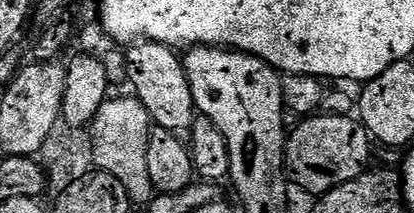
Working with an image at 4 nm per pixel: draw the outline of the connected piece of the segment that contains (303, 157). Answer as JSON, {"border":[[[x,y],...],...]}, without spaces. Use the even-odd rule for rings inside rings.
{"border":[[[317,112],[312,116],[306,117],[304,120],[298,121],[301,122],[297,127],[292,127],[291,133],[288,135],[286,144],[285,144],[285,165],[287,167],[288,173],[291,175],[293,173],[293,178],[306,190],[307,193],[313,194],[312,196],[320,196],[326,194],[328,190],[333,190],[337,186],[342,186],[347,184],[351,180],[358,178],[360,174],[364,174],[367,167],[370,165],[369,162],[369,142],[371,143],[371,135],[364,126],[361,125],[360,121],[356,117],[350,116],[348,114],[330,114],[326,112]]]}

